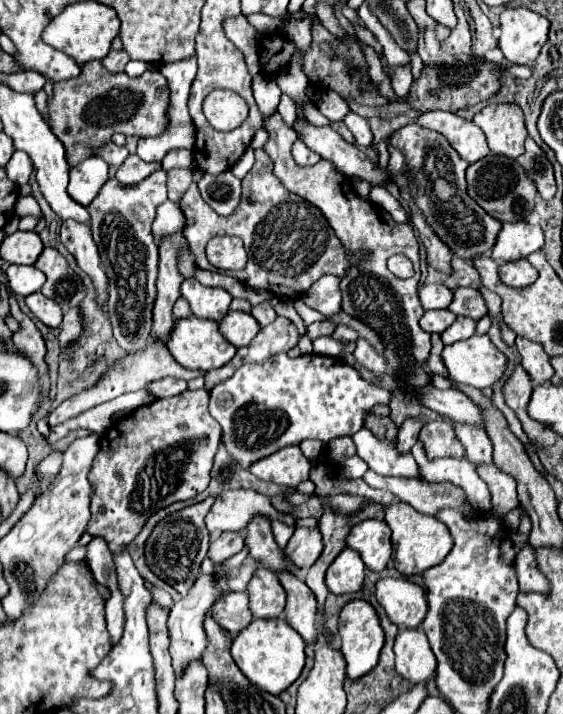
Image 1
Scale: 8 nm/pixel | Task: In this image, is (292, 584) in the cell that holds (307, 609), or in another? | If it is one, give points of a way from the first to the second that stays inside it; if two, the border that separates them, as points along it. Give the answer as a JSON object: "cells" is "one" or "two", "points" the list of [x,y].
{"cells":"one","points":[[299,597]]}

